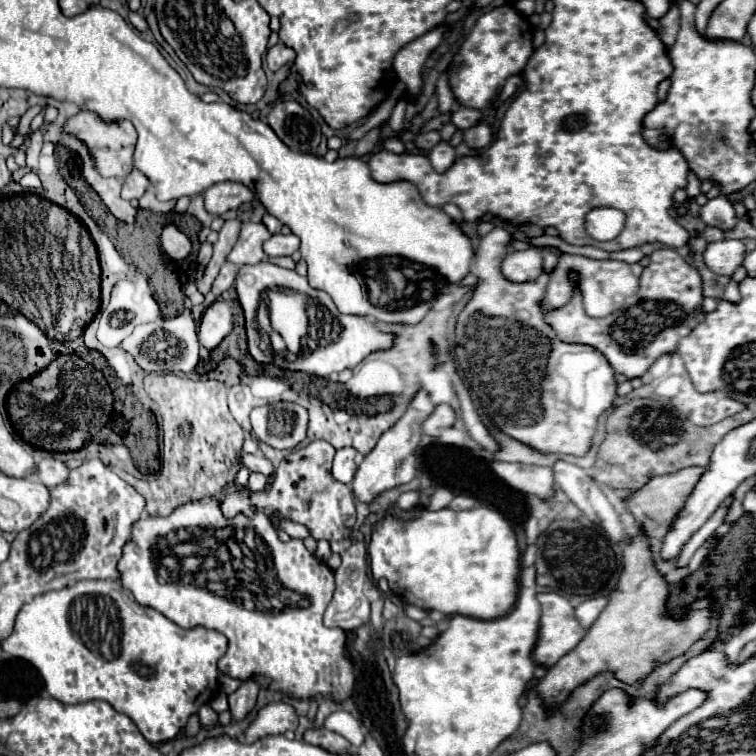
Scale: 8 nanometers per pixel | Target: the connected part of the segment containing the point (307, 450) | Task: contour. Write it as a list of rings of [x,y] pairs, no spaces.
[[[313,441],[301,449],[291,451],[281,461],[267,489],[251,491],[249,487],[243,487],[235,481],[231,485],[225,485],[215,495],[215,499],[219,501],[225,519],[233,519],[237,513],[253,515],[253,511],[261,511],[269,517],[269,521],[277,525],[283,519],[305,525],[315,541],[339,541],[351,535],[355,527],[355,499],[345,483],[337,483],[337,479],[333,479],[333,457],[333,445],[329,445],[327,441]]]

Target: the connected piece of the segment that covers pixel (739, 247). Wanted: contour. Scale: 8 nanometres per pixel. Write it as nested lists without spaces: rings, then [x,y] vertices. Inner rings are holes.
[[[721,239],[715,243],[709,243],[705,249],[705,265],[715,275],[731,277],[737,267],[745,261],[745,245],[737,239]]]

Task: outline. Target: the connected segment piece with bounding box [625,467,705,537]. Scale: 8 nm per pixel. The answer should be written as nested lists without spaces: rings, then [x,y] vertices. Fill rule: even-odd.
[[[687,467],[671,475],[653,477],[649,479],[647,485],[643,485],[625,501],[631,513],[639,519],[639,527],[647,533],[647,537],[663,537],[665,531],[669,531],[669,523],[673,523],[673,515],[681,511],[681,503],[685,503],[685,495],[693,491],[697,479],[701,479],[701,471],[705,471],[705,467]]]

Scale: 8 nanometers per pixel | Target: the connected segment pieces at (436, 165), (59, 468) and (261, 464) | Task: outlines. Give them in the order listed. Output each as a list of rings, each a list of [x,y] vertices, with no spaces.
[[[441,141],[439,145],[435,145],[427,153],[427,157],[429,157],[429,161],[431,161],[431,165],[433,165],[433,169],[437,173],[445,173],[453,165],[453,161],[455,161],[455,151],[453,151],[453,147],[449,143]]]
[[[53,457],[41,459],[41,461],[37,463],[37,477],[39,477],[39,481],[45,483],[49,489],[53,489],[53,487],[57,487],[57,485],[61,485],[61,483],[67,483],[69,471],[71,471],[71,469],[69,469],[63,461],[53,459]]]
[[[243,453],[243,461],[251,471],[257,471],[257,473],[271,475],[275,471],[271,461],[263,453]]]

